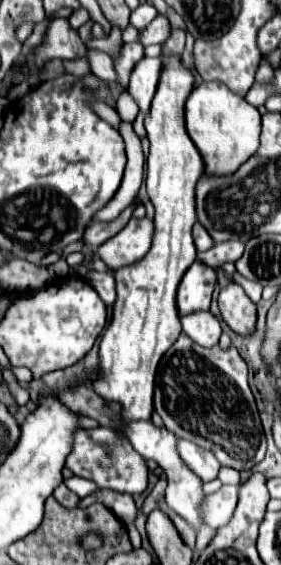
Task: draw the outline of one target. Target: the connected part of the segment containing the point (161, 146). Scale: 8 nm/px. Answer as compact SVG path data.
M162 54L162 72L156 96L152 100L150 114L144 120L148 140L150 140L150 154L146 158L146 186L148 196L156 208L154 216L154 240L150 252L130 264L122 266L114 272L116 278L116 302L112 310L112 322L102 334L100 350L98 350L98 368L96 378L90 382L92 390L106 402L118 402L120 404L120 422L136 422L136 420L150 420L154 406L152 406L152 392L154 392L154 376L160 358L164 352L172 346L172 342L182 332L180 328L180 314L176 308L176 292L178 284L184 276L184 272L190 268L190 264L196 260L196 246L192 240L192 226L198 222L196 218L196 182L204 174L204 160L190 140L186 126L184 126L184 102L188 94L194 88L194 76L190 68L184 66L180 54Z

